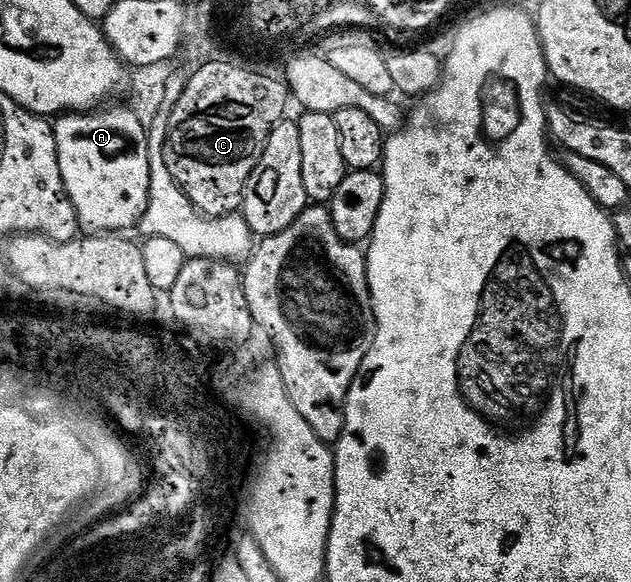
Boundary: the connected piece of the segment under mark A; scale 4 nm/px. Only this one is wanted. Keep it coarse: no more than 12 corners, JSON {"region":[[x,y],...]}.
{"region":[[135,111],[54,121],[65,190],[92,233],[134,229],[149,206]]}

